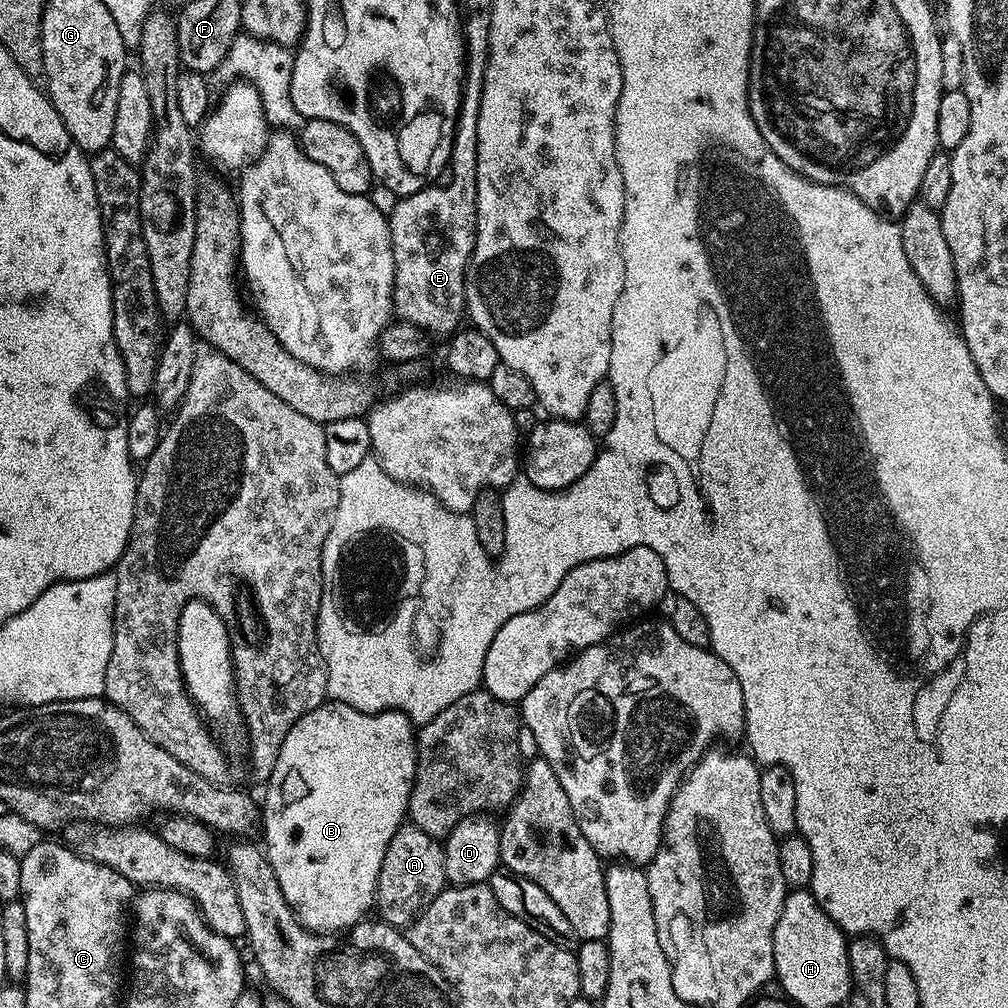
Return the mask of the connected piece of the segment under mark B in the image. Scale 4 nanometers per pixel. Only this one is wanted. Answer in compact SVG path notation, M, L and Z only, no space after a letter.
M325 702L319 704L307 712L286 734L282 742L282 750L276 759L274 770L266 782L268 788L264 792L264 804L262 800L262 832L264 828L263 851L268 858L268 865L274 872L274 878L278 880L278 886L282 890L282 898L292 908L292 913L303 928L317 934L339 934L353 928L359 921L365 919L373 911L376 899L376 883L378 882L378 870L382 866L382 858L386 854L386 846L390 838L405 823L408 810L408 799L412 783L416 777L416 732L414 725L406 714L401 712L359 712L350 706L339 702Z

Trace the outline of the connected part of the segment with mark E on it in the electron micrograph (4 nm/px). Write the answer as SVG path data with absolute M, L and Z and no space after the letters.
M471 139L453 143L452 158L450 161L450 173L452 177L448 180L445 188L436 188L440 186L429 186L423 188L420 192L415 192L409 196L397 199L396 205L393 206L392 212L387 213L388 229L390 230L390 242L394 250L394 290L392 291L392 307L395 315L399 317L403 323L413 324L413 326L421 328L429 337L444 336L451 337L452 333L461 327L462 321L466 316L464 306L464 275L468 272L468 260L472 256L474 250L474 242L476 241L476 150Z

